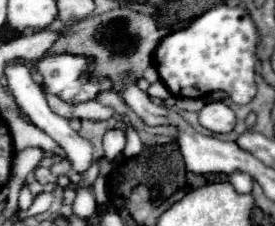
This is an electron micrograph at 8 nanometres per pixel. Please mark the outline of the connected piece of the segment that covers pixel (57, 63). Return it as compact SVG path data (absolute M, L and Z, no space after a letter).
M56 52L56 54L44 54L40 60L36 60L34 68L42 74L42 78L44 78L42 88L48 94L56 94L60 100L64 100L68 104L82 104L82 102L96 100L100 94L112 90L112 80L108 76L92 76L92 70L90 70L92 64L94 64L92 56Z

